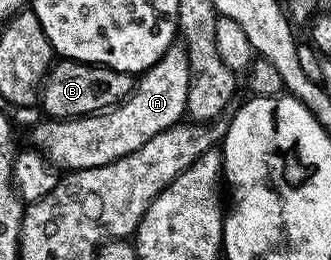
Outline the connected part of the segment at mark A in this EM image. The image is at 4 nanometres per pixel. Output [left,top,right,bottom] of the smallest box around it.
[31,46,189,170]

